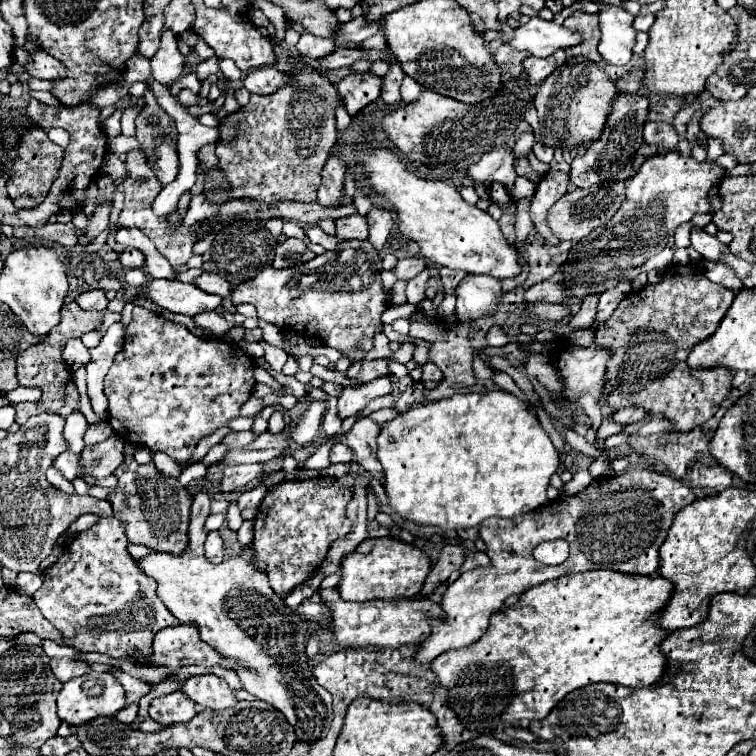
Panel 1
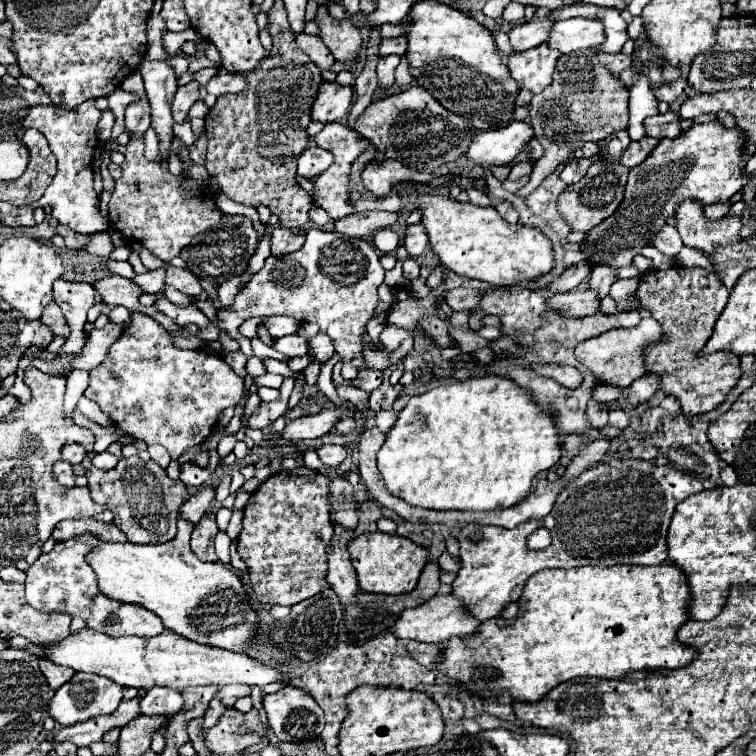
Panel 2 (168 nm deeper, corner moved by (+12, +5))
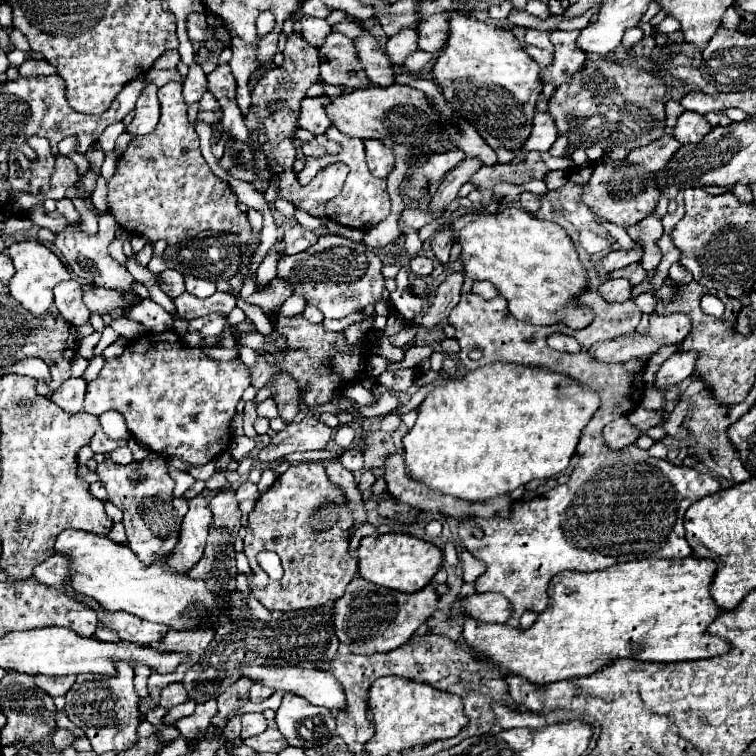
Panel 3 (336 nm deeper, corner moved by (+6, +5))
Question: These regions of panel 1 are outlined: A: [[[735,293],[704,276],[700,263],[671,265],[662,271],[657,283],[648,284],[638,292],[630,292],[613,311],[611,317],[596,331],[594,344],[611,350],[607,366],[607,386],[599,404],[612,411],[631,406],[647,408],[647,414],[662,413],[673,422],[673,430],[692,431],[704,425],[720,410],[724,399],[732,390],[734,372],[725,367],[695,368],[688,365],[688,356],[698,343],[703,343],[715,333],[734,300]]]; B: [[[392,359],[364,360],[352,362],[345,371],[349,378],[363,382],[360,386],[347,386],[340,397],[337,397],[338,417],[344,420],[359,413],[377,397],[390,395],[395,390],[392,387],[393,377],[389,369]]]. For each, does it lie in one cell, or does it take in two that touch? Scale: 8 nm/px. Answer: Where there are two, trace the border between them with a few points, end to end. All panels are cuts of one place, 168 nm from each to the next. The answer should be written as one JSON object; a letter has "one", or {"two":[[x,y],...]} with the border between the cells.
{"A":"one","B":{"two":[[391,376],[387,374],[379,375],[372,380],[363,382]]}}

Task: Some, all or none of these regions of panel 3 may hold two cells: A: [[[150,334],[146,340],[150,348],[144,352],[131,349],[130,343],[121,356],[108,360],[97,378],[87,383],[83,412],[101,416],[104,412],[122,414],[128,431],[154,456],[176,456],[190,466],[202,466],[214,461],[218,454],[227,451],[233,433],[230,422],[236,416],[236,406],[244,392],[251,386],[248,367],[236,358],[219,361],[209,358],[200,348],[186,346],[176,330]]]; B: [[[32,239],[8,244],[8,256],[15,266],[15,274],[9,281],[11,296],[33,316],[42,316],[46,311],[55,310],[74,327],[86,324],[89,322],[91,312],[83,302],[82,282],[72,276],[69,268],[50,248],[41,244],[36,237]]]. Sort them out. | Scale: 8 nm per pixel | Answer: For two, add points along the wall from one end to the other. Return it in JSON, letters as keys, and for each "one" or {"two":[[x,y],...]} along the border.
{"A":"one","B":{"two":[[72,277],[60,281],[53,288],[54,309]]}}

